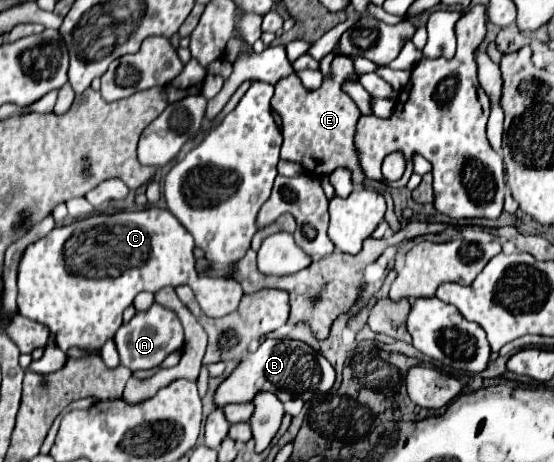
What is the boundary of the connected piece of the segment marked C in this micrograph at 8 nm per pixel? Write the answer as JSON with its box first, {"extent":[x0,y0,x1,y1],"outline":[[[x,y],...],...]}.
{"extent":[17,207,243,351],"outline":[[[159,207],[133,213],[123,211],[115,215],[93,215],[65,227],[55,227],[45,239],[25,249],[19,265],[17,285],[19,313],[31,321],[47,325],[57,339],[57,347],[63,351],[69,347],[81,347],[89,351],[101,349],[105,341],[115,337],[123,325],[123,311],[133,305],[141,291],[157,293],[163,287],[189,285],[201,309],[209,317],[225,317],[233,313],[243,297],[239,283],[231,281],[229,277],[215,279],[209,275],[197,275],[191,233],[187,233],[187,229],[173,217],[171,211]]]}

